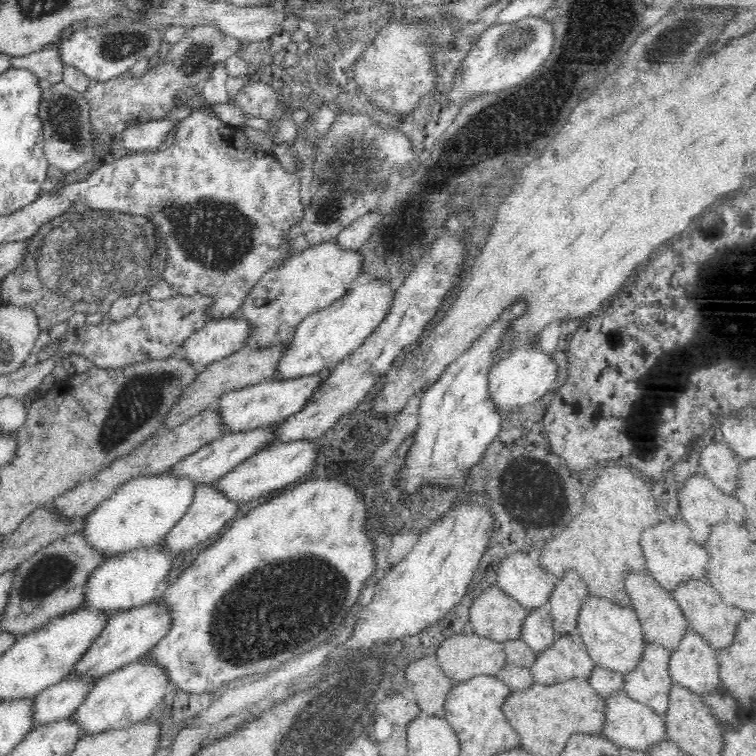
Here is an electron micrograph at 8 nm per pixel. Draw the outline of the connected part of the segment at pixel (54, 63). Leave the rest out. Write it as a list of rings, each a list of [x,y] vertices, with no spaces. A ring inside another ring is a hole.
[[[55,46],[45,47],[30,54],[12,57],[11,66],[34,73],[38,80],[48,80],[50,84],[62,80],[64,65],[60,63],[59,52]]]

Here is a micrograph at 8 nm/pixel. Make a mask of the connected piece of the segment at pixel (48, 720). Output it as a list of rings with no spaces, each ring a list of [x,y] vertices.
[[[68,676],[58,682],[58,684],[49,686],[38,696],[35,696],[31,702],[31,724],[36,728],[69,718],[72,711],[84,700],[87,692],[95,682],[96,680],[91,680],[91,678],[82,678],[80,680],[79,678]]]

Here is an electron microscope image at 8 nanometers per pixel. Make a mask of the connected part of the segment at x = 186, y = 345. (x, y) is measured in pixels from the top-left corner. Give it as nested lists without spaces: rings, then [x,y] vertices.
[[[210,318],[201,330],[182,341],[179,354],[196,370],[244,347],[249,324],[230,318]]]

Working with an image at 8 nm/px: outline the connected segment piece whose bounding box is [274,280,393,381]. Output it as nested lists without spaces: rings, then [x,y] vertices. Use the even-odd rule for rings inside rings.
[[[373,280],[350,289],[350,292],[330,306],[308,314],[295,326],[291,338],[286,342],[285,349],[279,356],[274,378],[285,381],[327,373],[364,344],[387,315],[392,301],[388,280]]]

